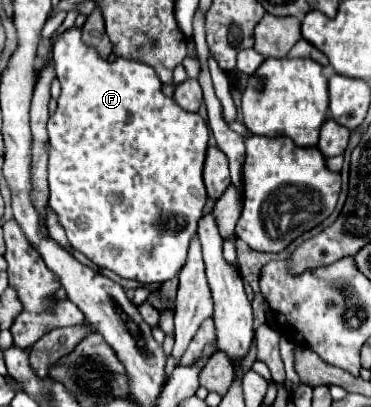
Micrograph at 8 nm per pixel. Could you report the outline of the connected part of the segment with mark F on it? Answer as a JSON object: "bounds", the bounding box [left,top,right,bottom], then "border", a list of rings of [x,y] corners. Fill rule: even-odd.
{"bounds":[47,28,209,284],"border":[[[71,28],[65,34],[59,36],[59,40],[53,46],[53,60],[55,60],[55,74],[61,82],[61,96],[57,100],[57,110],[51,114],[47,122],[47,132],[49,132],[49,190],[51,190],[51,200],[49,206],[57,214],[59,224],[63,226],[69,244],[85,254],[91,262],[95,262],[101,268],[113,270],[125,280],[137,280],[141,284],[161,284],[171,280],[181,266],[185,264],[187,258],[187,248],[197,232],[197,222],[201,218],[203,206],[207,202],[207,192],[203,184],[203,164],[205,164],[205,154],[209,146],[209,130],[205,120],[199,114],[185,112],[179,104],[175,104],[173,98],[167,98],[161,92],[161,80],[157,78],[155,70],[139,60],[131,58],[111,58],[111,62],[103,56],[93,46],[87,46],[81,40],[81,30]]]}

